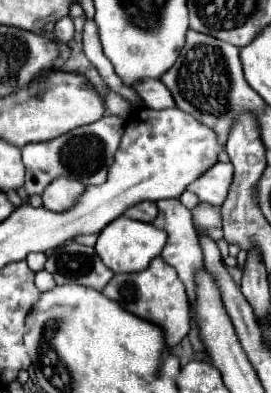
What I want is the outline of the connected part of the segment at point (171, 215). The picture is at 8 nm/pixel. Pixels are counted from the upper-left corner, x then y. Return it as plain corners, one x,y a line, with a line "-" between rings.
170,198
170,200
158,200
158,218
152,222
156,228
162,228
168,232
168,242
162,250
162,258
166,264
174,266
180,280
184,282
186,286
186,292
188,292
188,298
194,300
194,272
198,268
204,266
204,260
202,260
202,250
200,250
200,244
198,244
198,232
194,230
192,226
192,214
190,210
178,200
178,198

